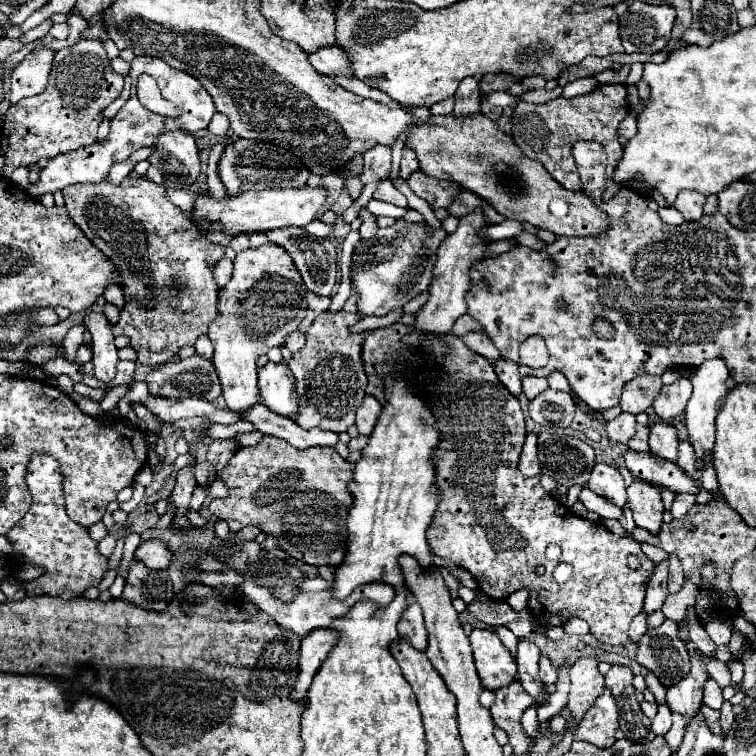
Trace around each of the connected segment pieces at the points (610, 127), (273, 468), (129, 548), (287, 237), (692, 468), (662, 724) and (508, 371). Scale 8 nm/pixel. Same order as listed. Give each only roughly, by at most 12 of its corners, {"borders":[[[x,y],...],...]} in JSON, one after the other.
{"borders":[[[622,84],[576,98],[520,102],[512,138],[566,190],[583,189],[572,146],[606,148],[602,200],[623,187],[618,126],[628,114]],[[332,446],[238,448],[208,510],[342,564],[352,468]],[[138,534],[124,538],[124,556],[118,574],[128,572],[134,560],[134,550],[140,546]],[[296,226],[266,232],[310,292],[332,296],[336,248]],[[680,428],[678,460],[694,480],[698,480],[696,456],[692,446],[686,446],[686,430]],[[666,704],[658,706],[652,732],[664,736],[672,726],[672,714]],[[494,362],[498,380],[514,394],[522,394],[518,364]]]}

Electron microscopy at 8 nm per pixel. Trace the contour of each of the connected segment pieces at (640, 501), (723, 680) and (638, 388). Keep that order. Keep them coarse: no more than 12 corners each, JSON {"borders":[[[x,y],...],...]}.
{"borders":[[[642,480],[628,488],[636,526],[658,534],[660,488]],[[704,656],[708,674],[722,688],[730,686],[730,670],[724,662]],[[642,374],[626,384],[622,410],[646,412],[662,388],[660,376]]]}

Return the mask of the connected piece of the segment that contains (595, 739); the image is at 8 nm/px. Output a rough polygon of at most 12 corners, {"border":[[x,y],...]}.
{"border":[[610,690],[594,702],[574,740],[610,748],[616,742],[618,708]]}

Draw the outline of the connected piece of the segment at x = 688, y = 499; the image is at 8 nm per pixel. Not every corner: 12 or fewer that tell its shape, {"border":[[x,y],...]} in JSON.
{"border":[[678,494],[672,510],[676,520],[694,506],[694,498],[690,494]]}

